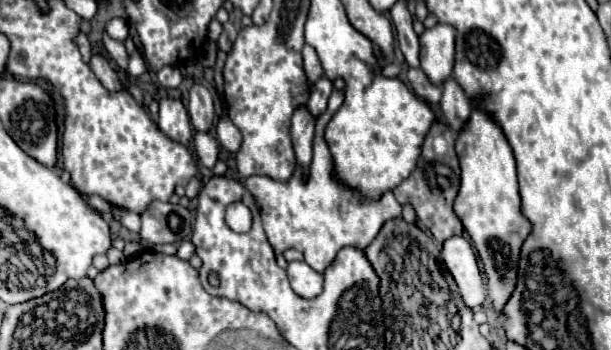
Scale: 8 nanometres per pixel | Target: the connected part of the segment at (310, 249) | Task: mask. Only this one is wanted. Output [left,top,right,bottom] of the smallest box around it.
[245,91,401,273]

